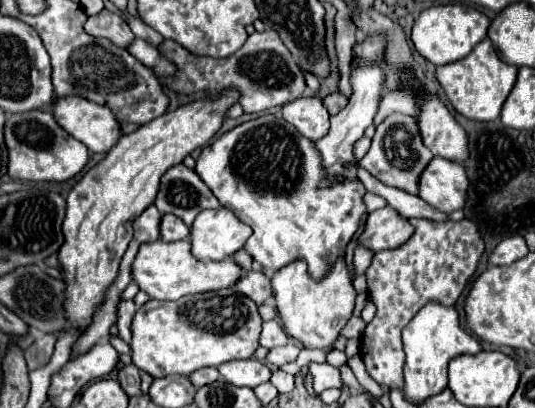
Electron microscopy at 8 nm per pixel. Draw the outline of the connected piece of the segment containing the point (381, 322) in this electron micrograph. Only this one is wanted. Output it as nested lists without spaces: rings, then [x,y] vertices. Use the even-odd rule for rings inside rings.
[[[409,219],[409,223],[415,227],[415,233],[401,247],[377,253],[365,271],[369,299],[375,303],[377,313],[361,337],[361,347],[367,353],[359,355],[367,367],[367,373],[379,385],[387,385],[389,389],[401,389],[401,369],[405,361],[403,349],[399,349],[401,329],[423,305],[431,301],[453,305],[465,289],[469,277],[475,273],[485,249],[481,235],[477,233],[477,225],[469,219]]]

